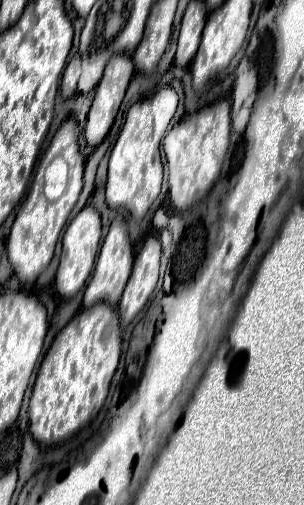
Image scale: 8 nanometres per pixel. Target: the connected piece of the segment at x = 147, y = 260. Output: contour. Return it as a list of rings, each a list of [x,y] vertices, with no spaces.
[[[147,236],[141,250],[135,256],[133,274],[119,302],[119,318],[121,318],[123,328],[141,312],[151,292],[155,290],[155,284],[159,278],[159,256],[161,256],[159,238]]]

